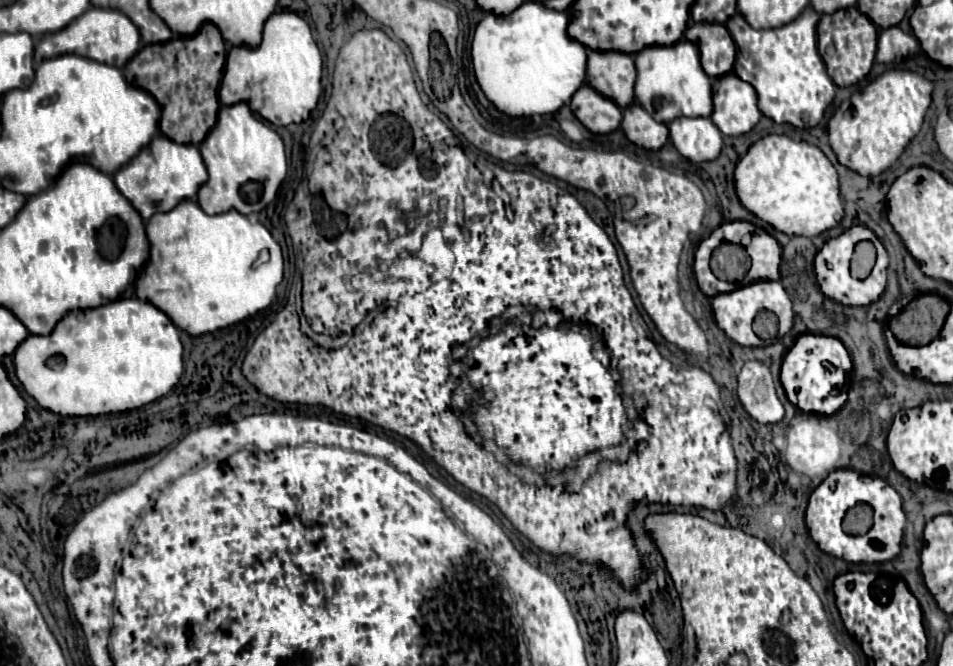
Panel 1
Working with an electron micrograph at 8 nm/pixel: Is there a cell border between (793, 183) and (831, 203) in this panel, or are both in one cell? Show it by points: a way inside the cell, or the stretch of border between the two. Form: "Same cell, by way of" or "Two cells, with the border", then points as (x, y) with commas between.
Same cell, by way of (824, 201)

